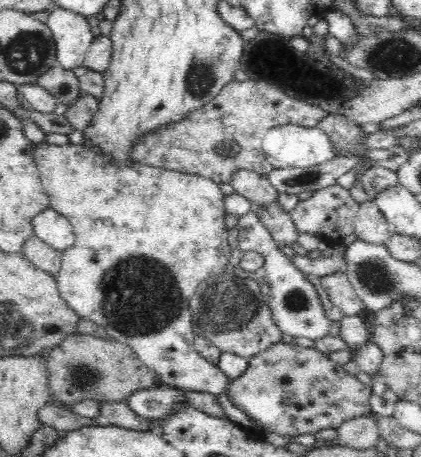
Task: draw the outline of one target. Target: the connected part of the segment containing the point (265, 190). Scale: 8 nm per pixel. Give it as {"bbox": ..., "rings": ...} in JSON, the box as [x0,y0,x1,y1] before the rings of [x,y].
{"bbox":[231,171,279,207],"rings":[[[239,171],[233,175],[231,185],[239,195],[249,199],[253,205],[267,207],[271,203],[279,203],[279,191],[273,187],[273,183],[259,173],[253,171]]]}

